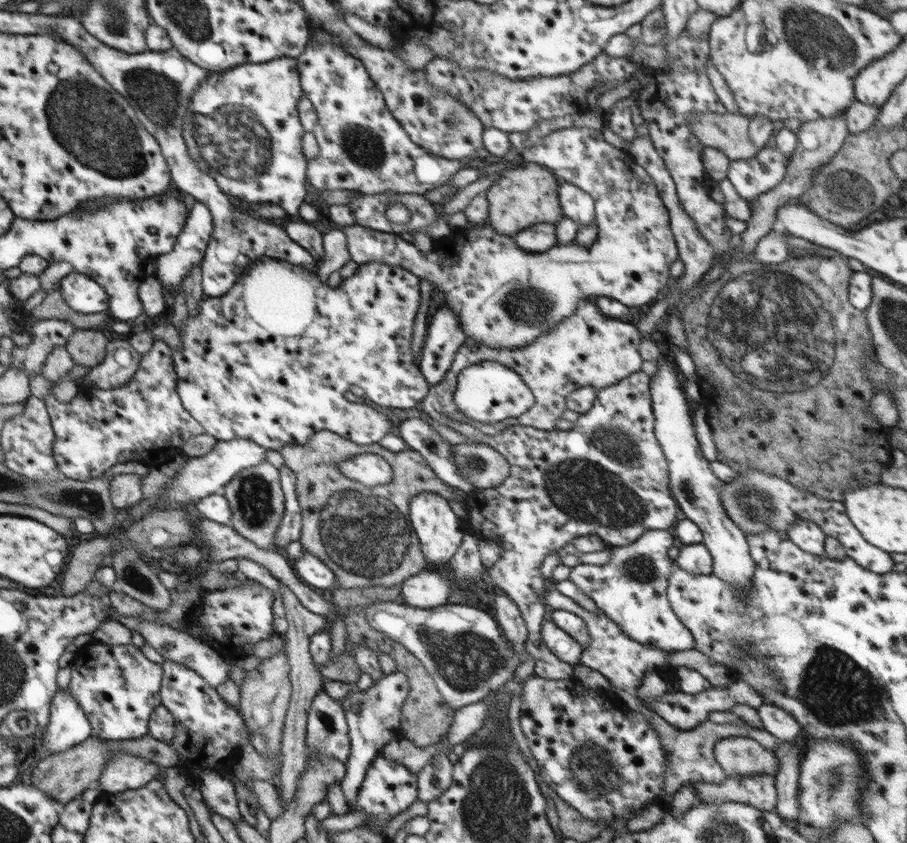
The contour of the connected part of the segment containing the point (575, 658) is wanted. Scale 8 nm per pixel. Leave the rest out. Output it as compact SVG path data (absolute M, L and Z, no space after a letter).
M546 620L542 624L542 641L562 662L571 664L573 667L581 662L583 646L576 639L568 635L564 630L558 628L554 622Z

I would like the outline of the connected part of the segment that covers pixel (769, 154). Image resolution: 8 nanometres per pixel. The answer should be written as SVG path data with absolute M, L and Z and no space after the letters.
M766 146L755 158L732 161L727 179L742 199L752 203L759 194L774 188L785 177L789 160L778 149Z

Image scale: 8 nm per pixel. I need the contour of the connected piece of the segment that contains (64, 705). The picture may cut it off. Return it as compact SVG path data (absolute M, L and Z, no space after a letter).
M67 690L56 692L51 704L50 722L45 732L41 740L46 756L68 750L91 736L88 717Z

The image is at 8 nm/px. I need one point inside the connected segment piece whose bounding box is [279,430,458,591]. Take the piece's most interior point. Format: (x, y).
(361, 533)

